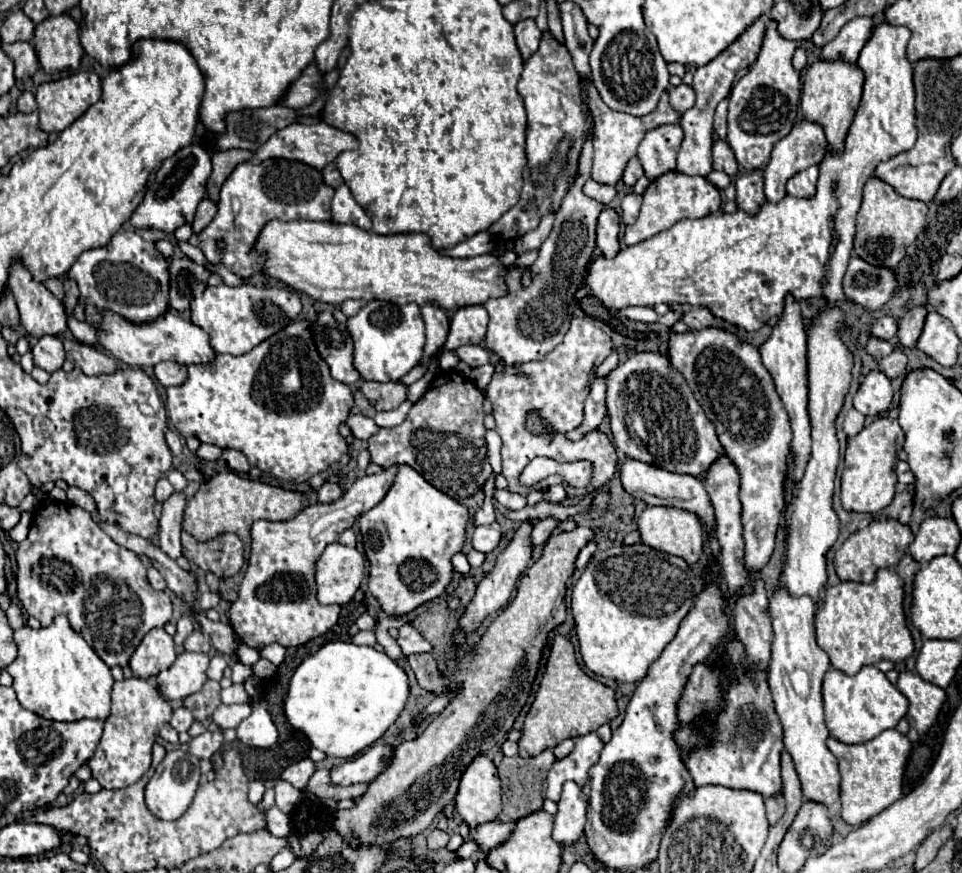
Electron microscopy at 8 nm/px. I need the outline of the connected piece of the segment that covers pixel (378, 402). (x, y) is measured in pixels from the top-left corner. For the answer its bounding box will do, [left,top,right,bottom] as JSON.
[360,381,408,411]

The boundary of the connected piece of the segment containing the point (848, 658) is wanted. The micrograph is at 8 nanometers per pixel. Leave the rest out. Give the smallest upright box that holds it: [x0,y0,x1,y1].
[816,569,914,675]

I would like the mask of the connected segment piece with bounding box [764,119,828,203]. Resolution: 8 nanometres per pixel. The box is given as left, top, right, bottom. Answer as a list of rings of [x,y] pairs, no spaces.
[[[802,119],[794,125],[794,129],[784,137],[780,139],[774,149],[772,149],[772,157],[764,169],[764,193],[766,193],[766,199],[768,201],[780,201],[784,195],[786,195],[786,181],[806,169],[806,167],[812,167],[812,165],[818,165],[822,159],[824,159],[824,153],[826,153],[826,147],[828,147],[828,141],[826,141],[826,133],[824,129],[818,125],[818,123],[812,123],[808,119]]]

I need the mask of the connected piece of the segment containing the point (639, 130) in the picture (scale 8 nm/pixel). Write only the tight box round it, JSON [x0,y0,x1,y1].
[588,85,680,187]

